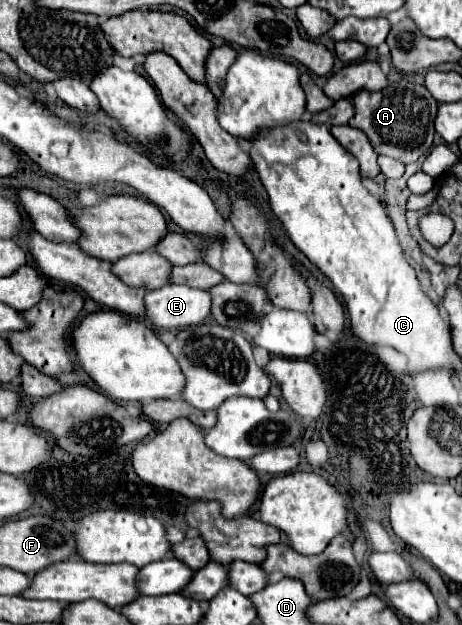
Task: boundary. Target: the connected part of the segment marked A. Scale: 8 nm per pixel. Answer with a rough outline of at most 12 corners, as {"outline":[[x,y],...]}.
{"outline":[[402,77],[352,97],[350,125],[376,153],[432,149],[438,103]]}

